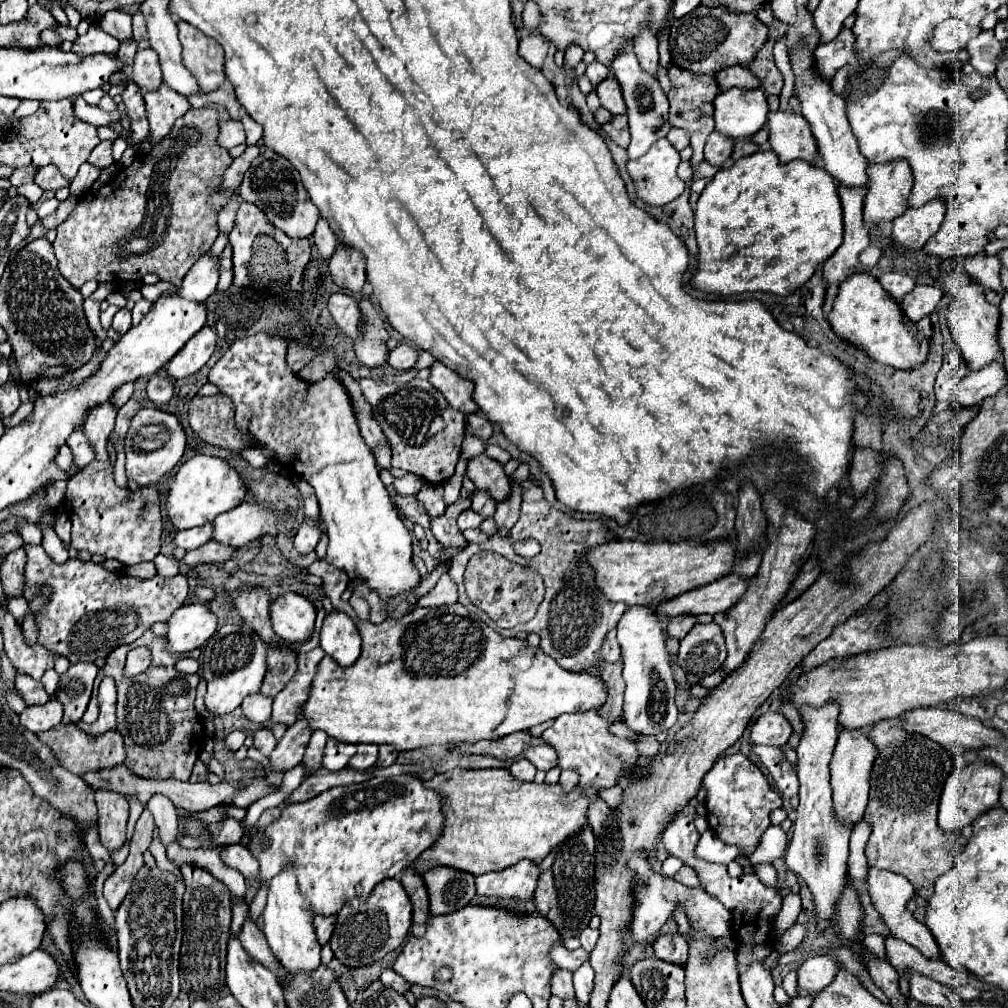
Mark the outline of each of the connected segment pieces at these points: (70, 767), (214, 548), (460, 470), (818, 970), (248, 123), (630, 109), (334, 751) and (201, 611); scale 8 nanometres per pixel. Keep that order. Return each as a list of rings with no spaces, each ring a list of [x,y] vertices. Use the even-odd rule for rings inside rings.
[[[57,725],[51,731],[39,733],[37,739],[41,743],[49,745],[49,749],[53,751],[53,757],[57,759],[57,763],[61,763],[61,767],[65,767],[67,771],[71,771],[73,775],[79,775],[79,777],[83,777],[85,771],[101,771],[101,769],[123,765],[123,761],[125,761],[123,739],[121,739],[121,735],[117,735],[117,731],[107,731],[99,737],[91,737],[91,735],[83,733],[81,729],[77,729],[75,725]]]
[[[209,541],[209,543],[205,543],[205,545],[201,545],[201,547],[193,549],[193,551],[187,551],[187,553],[183,555],[181,563],[189,565],[189,567],[195,567],[195,565],[201,565],[201,563],[221,563],[221,561],[225,561],[233,551],[235,551],[235,549],[231,549],[231,547],[223,547],[221,543]]]
[[[460,454],[456,470],[454,475],[451,477],[451,481],[447,481],[447,483],[443,485],[443,489],[445,489],[445,493],[443,493],[443,501],[445,501],[447,505],[455,503],[455,501],[457,501],[457,497],[460,496],[462,480],[465,476],[466,467],[467,461],[463,458],[462,454]]]
[[[821,955],[821,957],[813,957],[813,959],[807,959],[799,969],[799,989],[803,991],[823,991],[837,975],[839,971],[839,965],[833,957],[829,955]]]
[[[245,115],[243,119],[243,127],[245,127],[245,133],[247,133],[247,145],[255,145],[259,139],[261,139],[261,133],[263,133],[263,129],[249,117],[249,115]]]
[[[629,43],[629,47],[621,47],[621,55],[613,59],[609,69],[613,71],[613,77],[621,83],[625,105],[627,105],[627,117],[629,117],[629,129],[631,129],[631,143],[627,147],[629,159],[637,159],[639,155],[645,155],[645,151],[657,139],[667,137],[671,129],[667,119],[667,111],[669,111],[667,95],[663,93],[659,81],[653,79],[653,75],[649,75],[647,71],[641,71],[641,65],[637,63],[637,55],[633,51],[633,43]]]
[[[327,739],[325,751],[323,751],[323,767],[329,771],[339,771],[339,769],[347,767],[347,763],[355,755],[355,751],[357,751],[357,747],[351,743]]]
[[[201,603],[179,607],[167,621],[167,651],[183,655],[201,647],[217,627],[217,617]]]

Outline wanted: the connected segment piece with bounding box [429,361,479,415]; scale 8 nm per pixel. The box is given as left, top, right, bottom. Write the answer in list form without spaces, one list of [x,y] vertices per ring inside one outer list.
[[[435,361],[429,371],[431,371],[429,383],[445,395],[447,403],[453,409],[463,411],[465,415],[479,411],[477,403],[471,399],[471,393],[473,393],[473,383],[471,381],[459,377],[455,371],[449,371],[449,367],[445,367],[439,361]]]

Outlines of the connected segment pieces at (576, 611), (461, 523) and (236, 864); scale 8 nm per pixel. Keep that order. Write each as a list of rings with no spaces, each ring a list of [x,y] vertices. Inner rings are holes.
[[[523,487],[521,489],[521,517],[515,523],[511,535],[505,539],[499,533],[495,533],[493,537],[489,537],[487,543],[483,545],[469,545],[463,551],[459,551],[453,561],[451,561],[451,569],[449,575],[453,577],[453,581],[459,587],[459,603],[465,605],[472,615],[477,615],[489,627],[504,637],[515,637],[519,631],[525,633],[537,633],[541,637],[541,649],[551,655],[563,669],[567,671],[589,671],[593,675],[599,675],[597,671],[597,661],[601,661],[601,643],[605,639],[605,633],[615,629],[621,615],[625,613],[627,605],[625,603],[611,603],[607,601],[601,591],[595,585],[591,567],[587,567],[585,563],[581,563],[581,553],[585,553],[591,545],[601,545],[613,539],[613,533],[609,533],[599,521],[577,521],[577,519],[569,519],[569,515],[553,509],[545,499],[543,499],[543,491],[539,487]],[[525,539],[537,539],[541,545],[541,553],[533,559],[525,559],[521,555],[515,553],[513,543],[517,541],[525,541]],[[481,551],[493,551],[503,555],[505,559],[509,559],[511,563],[519,563],[523,567],[529,567],[533,571],[537,571],[543,577],[545,583],[545,597],[533,617],[533,621],[517,625],[513,629],[501,630],[495,622],[479,607],[475,607],[470,602],[463,583],[463,573],[467,567],[467,561]]]
[[[467,509],[467,511],[463,511],[461,515],[459,515],[459,519],[457,519],[457,527],[461,529],[461,531],[465,531],[465,529],[477,529],[479,525],[481,525],[481,515],[477,515],[475,511],[471,511],[471,509]]]
[[[229,845],[223,849],[223,859],[225,863],[229,863],[229,867],[237,869],[245,879],[247,879],[247,885],[249,881],[255,879],[257,875],[257,859],[253,859],[253,855],[243,847],[243,845]]]

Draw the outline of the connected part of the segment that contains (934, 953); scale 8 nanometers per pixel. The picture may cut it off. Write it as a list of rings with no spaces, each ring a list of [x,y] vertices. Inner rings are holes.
[[[875,867],[869,869],[867,883],[869,883],[869,895],[873,899],[873,905],[881,913],[881,917],[885,919],[885,923],[889,925],[891,935],[897,937],[897,939],[907,941],[909,945],[913,945],[915,949],[919,949],[927,959],[941,959],[939,947],[935,945],[935,939],[933,939],[931,931],[923,923],[915,921],[913,915],[905,909],[905,903],[915,895],[913,885],[905,877],[901,877],[897,873],[887,873],[887,871],[881,871],[881,869],[875,869]]]

